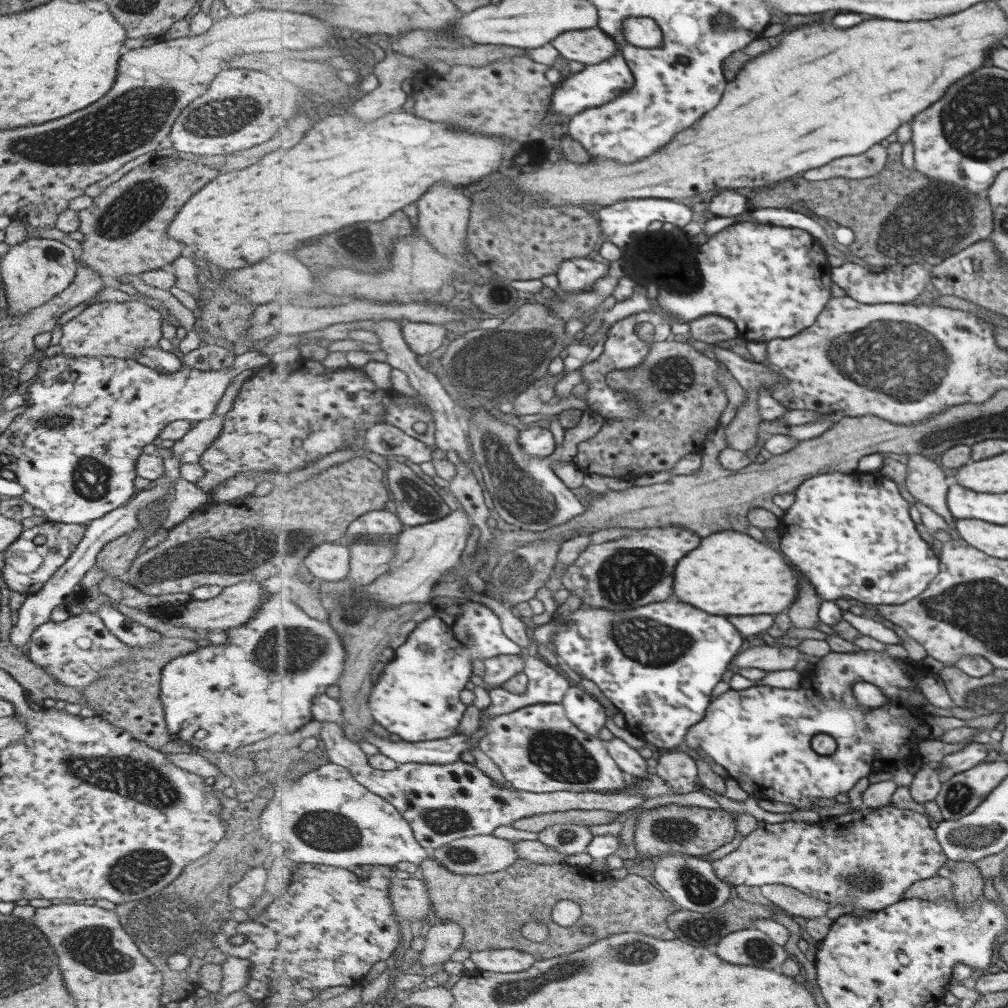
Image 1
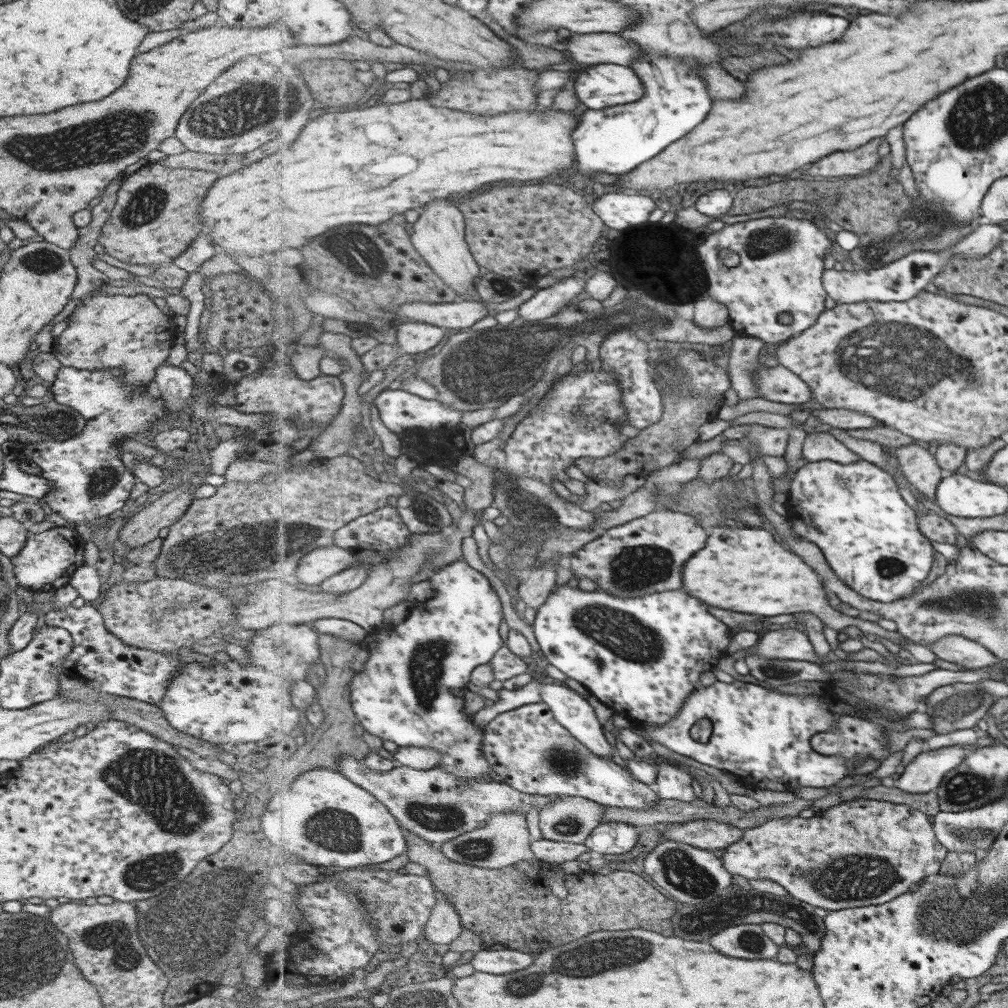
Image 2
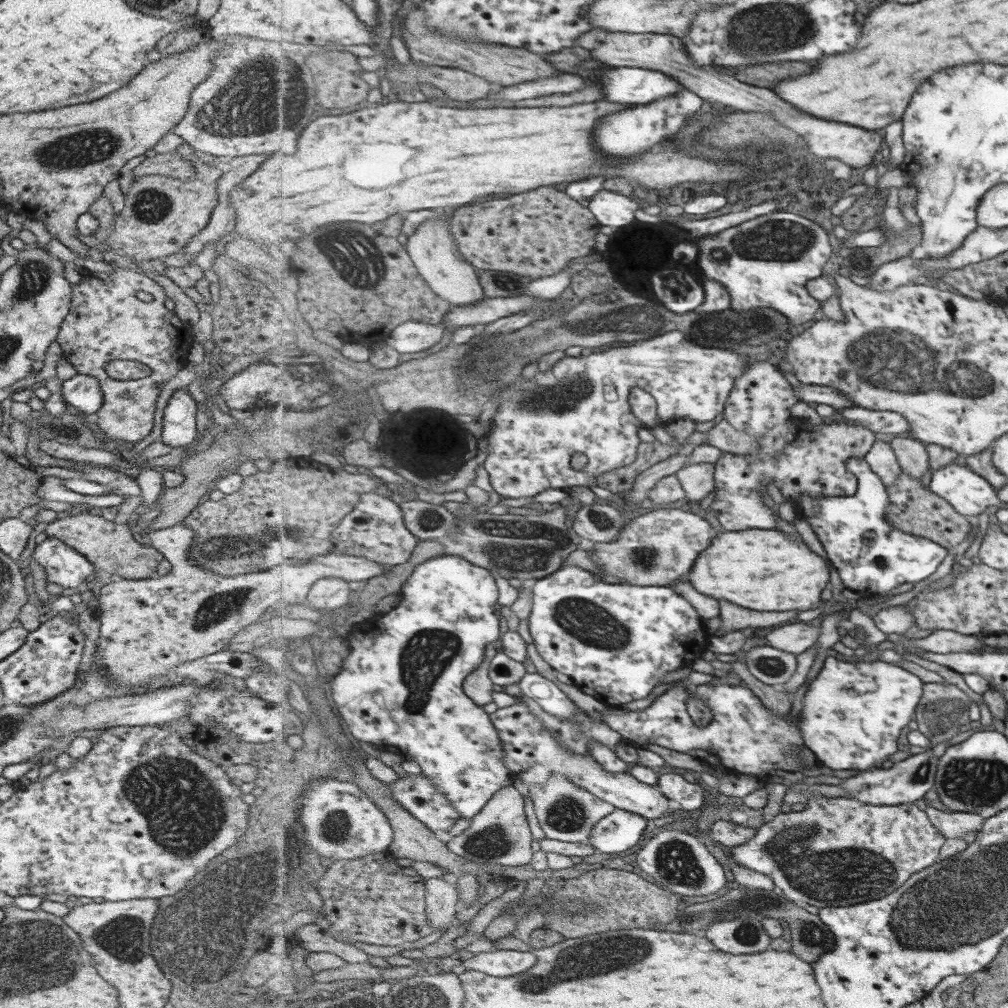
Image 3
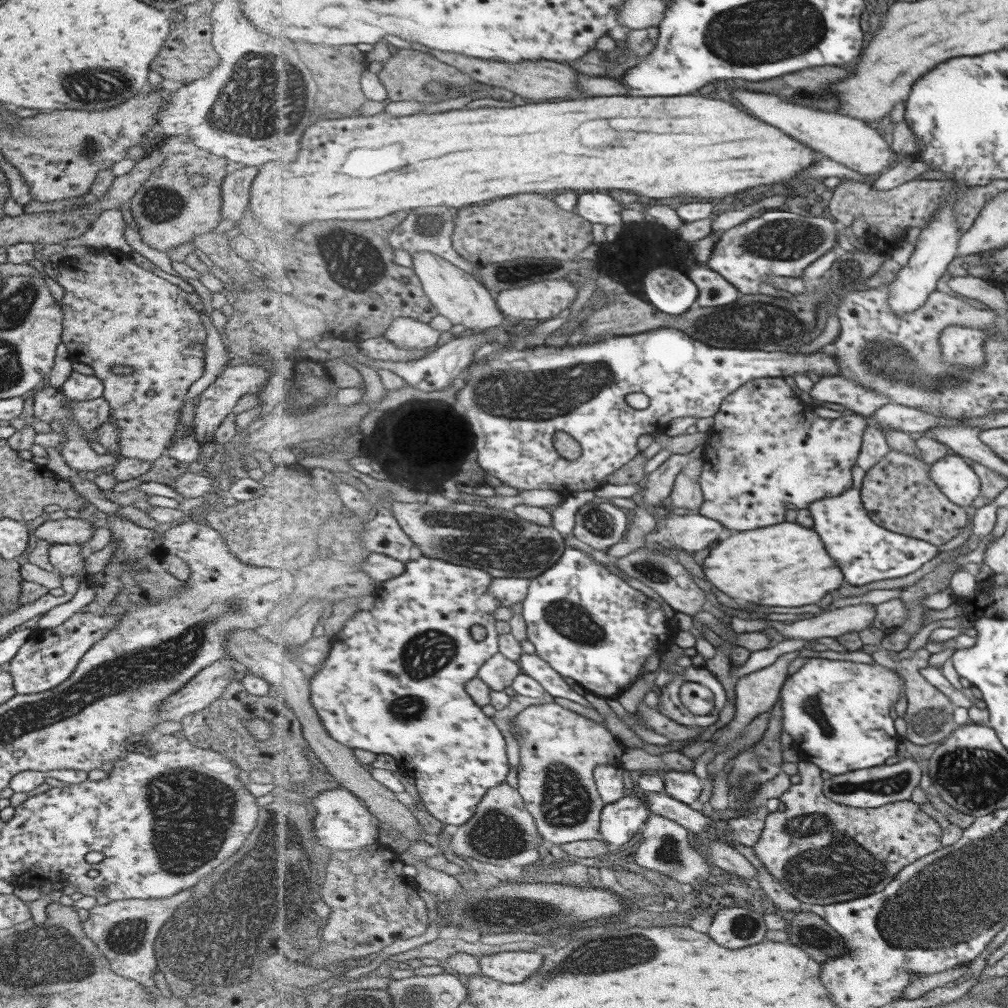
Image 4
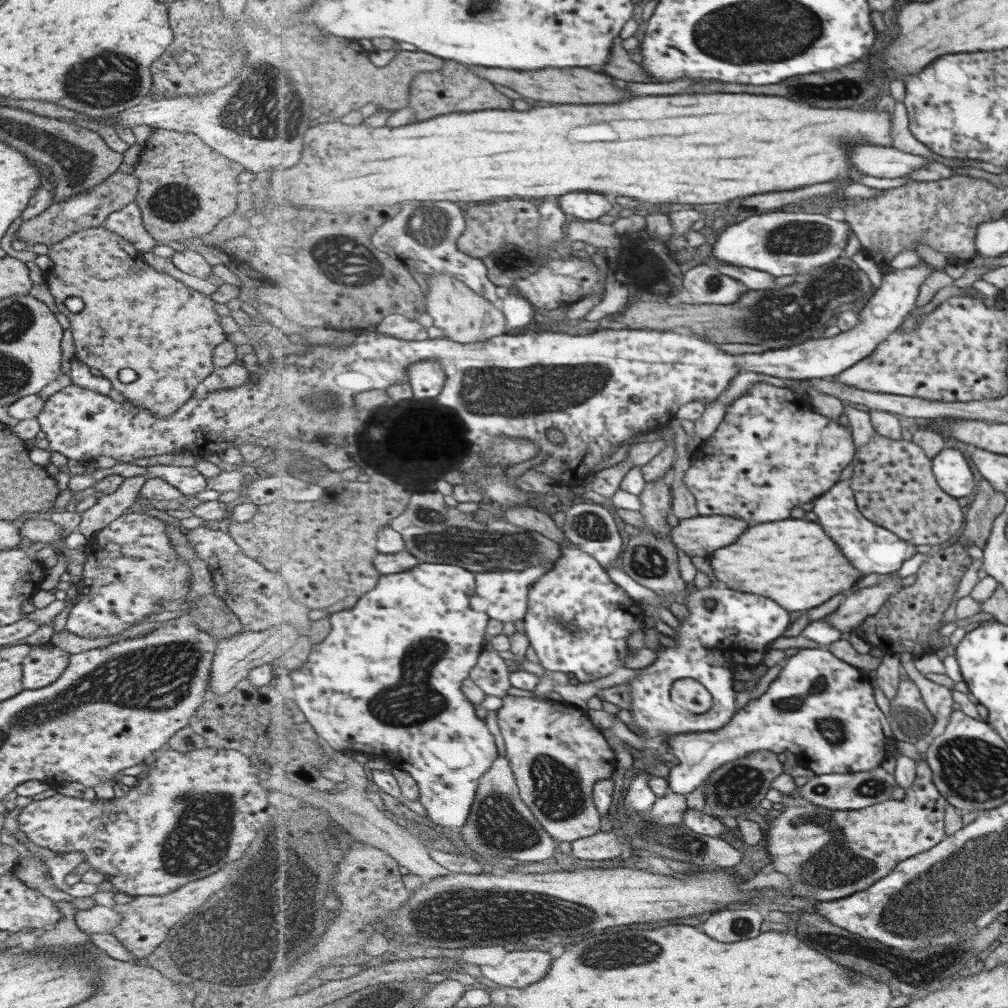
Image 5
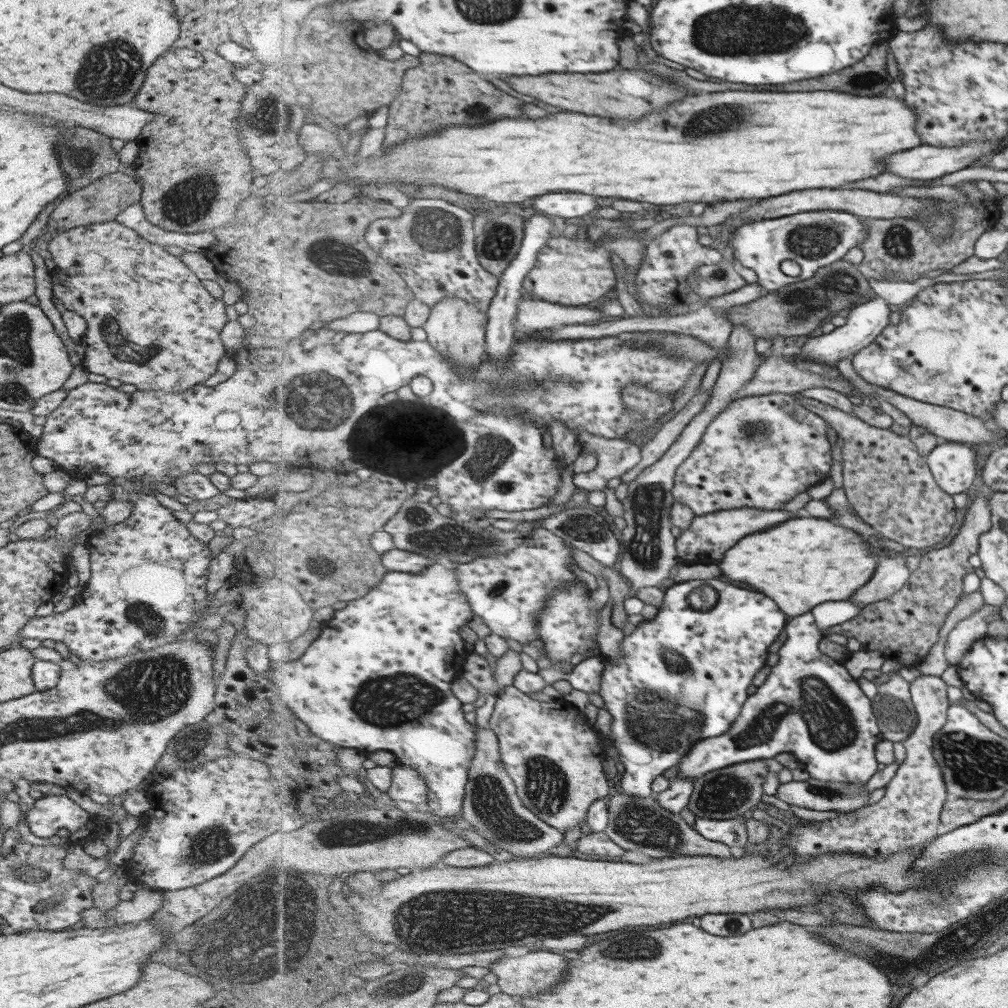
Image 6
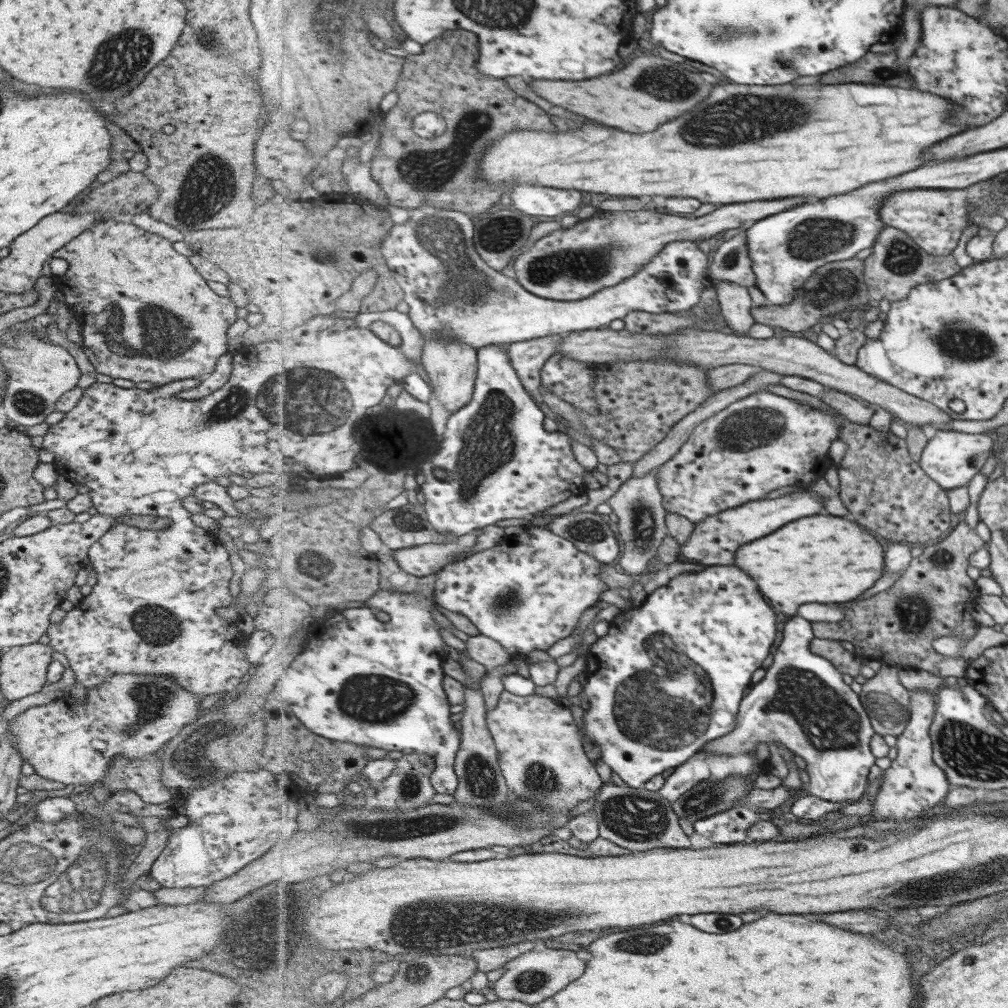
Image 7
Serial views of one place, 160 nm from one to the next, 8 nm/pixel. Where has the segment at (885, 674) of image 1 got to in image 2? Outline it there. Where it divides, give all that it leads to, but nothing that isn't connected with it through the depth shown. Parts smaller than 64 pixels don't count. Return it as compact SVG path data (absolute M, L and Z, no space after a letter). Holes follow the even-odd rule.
M717 681L712 686L700 686L694 695L690 696L680 715L670 723L664 725L650 725L650 723L636 723L630 721L624 715L616 714L614 718L618 729L637 729L646 740L653 740L665 745L671 750L698 760L704 766L709 765L722 770L728 770L741 776L747 781L747 785L752 790L776 790L786 792L786 790L802 790L806 786L814 788L830 788L840 784L844 778L848 778L851 767L848 766L846 758L838 756L826 756L820 758L814 754L812 748L812 738L820 732L832 730L836 726L836 720L832 716L832 708L822 695L788 695L768 690L758 684L735 681L726 683ZM702 720L710 720L714 723L715 730L710 742L698 742L693 737L693 730Z

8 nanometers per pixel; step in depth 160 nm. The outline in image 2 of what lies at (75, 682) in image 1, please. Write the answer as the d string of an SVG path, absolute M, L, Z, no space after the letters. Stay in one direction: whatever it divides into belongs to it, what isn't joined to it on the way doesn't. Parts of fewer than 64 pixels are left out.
M84 605L80 608L63 606L51 608L44 616L47 626L66 629L74 641L72 650L63 660L63 670L70 678L81 680L101 693L111 697L121 696L126 699L140 700L148 704L159 705L166 698L166 690L174 675L179 673L181 666L188 661L198 661L204 666L214 665L214 657L183 653L182 655L166 655L153 650L138 648L123 643L112 634L103 621L103 616L96 606Z

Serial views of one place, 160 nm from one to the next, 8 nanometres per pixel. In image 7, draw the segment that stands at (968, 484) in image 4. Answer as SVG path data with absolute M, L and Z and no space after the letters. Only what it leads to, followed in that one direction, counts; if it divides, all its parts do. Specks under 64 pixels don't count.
M942 429L928 443L924 451L922 466L936 482L941 483L944 490L954 490L968 484L984 466L986 458L992 452L992 438L986 433L970 434L959 431Z

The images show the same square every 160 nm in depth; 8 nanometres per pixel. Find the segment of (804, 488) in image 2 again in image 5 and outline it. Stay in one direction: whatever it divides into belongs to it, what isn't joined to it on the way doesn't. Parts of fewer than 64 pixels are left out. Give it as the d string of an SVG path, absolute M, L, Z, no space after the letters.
M852 478L839 481L830 493L819 497L814 503L813 511L820 516L820 522L822 526L826 526L826 532L842 546L846 556L865 576L898 572L906 566L907 560L912 560L918 554L917 544L911 543L887 526L872 522L861 511Z

